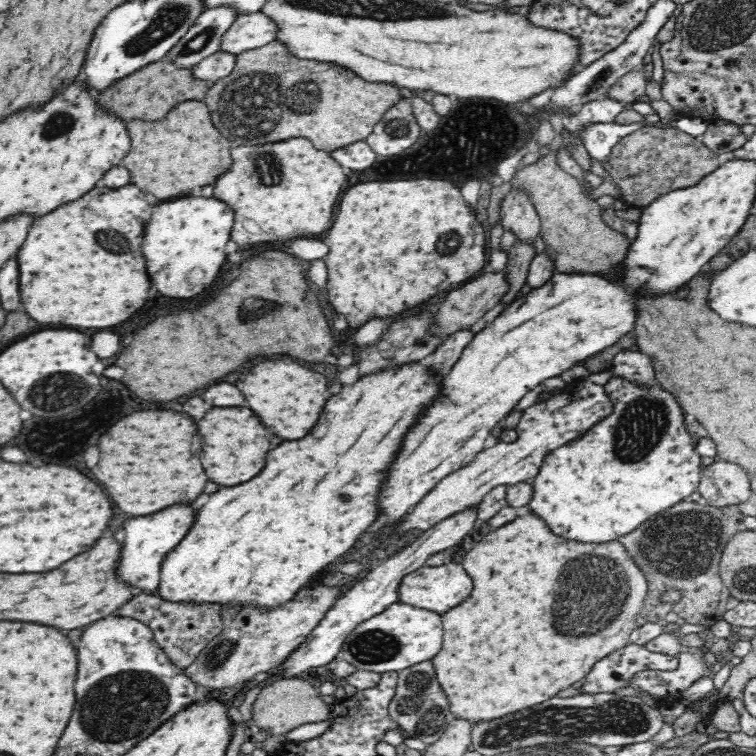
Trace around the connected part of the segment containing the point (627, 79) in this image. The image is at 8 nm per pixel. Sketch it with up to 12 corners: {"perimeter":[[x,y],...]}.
{"perimeter":[[634,68],[612,84],[607,96],[633,102],[647,99],[650,68]]}

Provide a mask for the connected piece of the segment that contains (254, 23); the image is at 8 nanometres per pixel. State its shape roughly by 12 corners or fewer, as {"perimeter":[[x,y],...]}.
{"perimeter":[[262,11],[240,15],[221,50],[239,55],[276,40]]}

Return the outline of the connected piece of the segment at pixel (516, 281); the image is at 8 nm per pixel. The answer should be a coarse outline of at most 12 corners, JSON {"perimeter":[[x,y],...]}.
{"perimeter":[[517,238],[505,269],[510,288],[501,302],[509,305],[527,282],[536,249]]}

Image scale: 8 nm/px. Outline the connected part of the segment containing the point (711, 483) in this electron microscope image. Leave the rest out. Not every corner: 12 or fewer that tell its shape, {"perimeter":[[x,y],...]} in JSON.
{"perimeter":[[720,460],[702,471],[697,492],[718,508],[753,494],[747,472]]}

